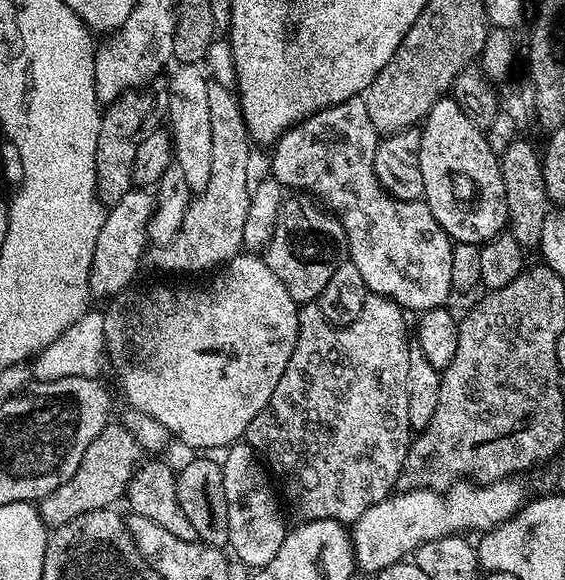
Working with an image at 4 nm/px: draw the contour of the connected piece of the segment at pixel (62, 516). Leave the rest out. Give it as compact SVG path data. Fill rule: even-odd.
M109 421L108 425L102 428L102 432L94 436L90 448L86 448L82 464L78 464L78 472L74 472L74 476L70 476L66 484L54 488L50 496L40 499L38 509L44 525L55 528L74 520L74 516L82 516L95 510L107 510L116 504L119 498L121 501L125 497L130 480L141 465L140 454L142 455L140 441L131 434L123 421Z

